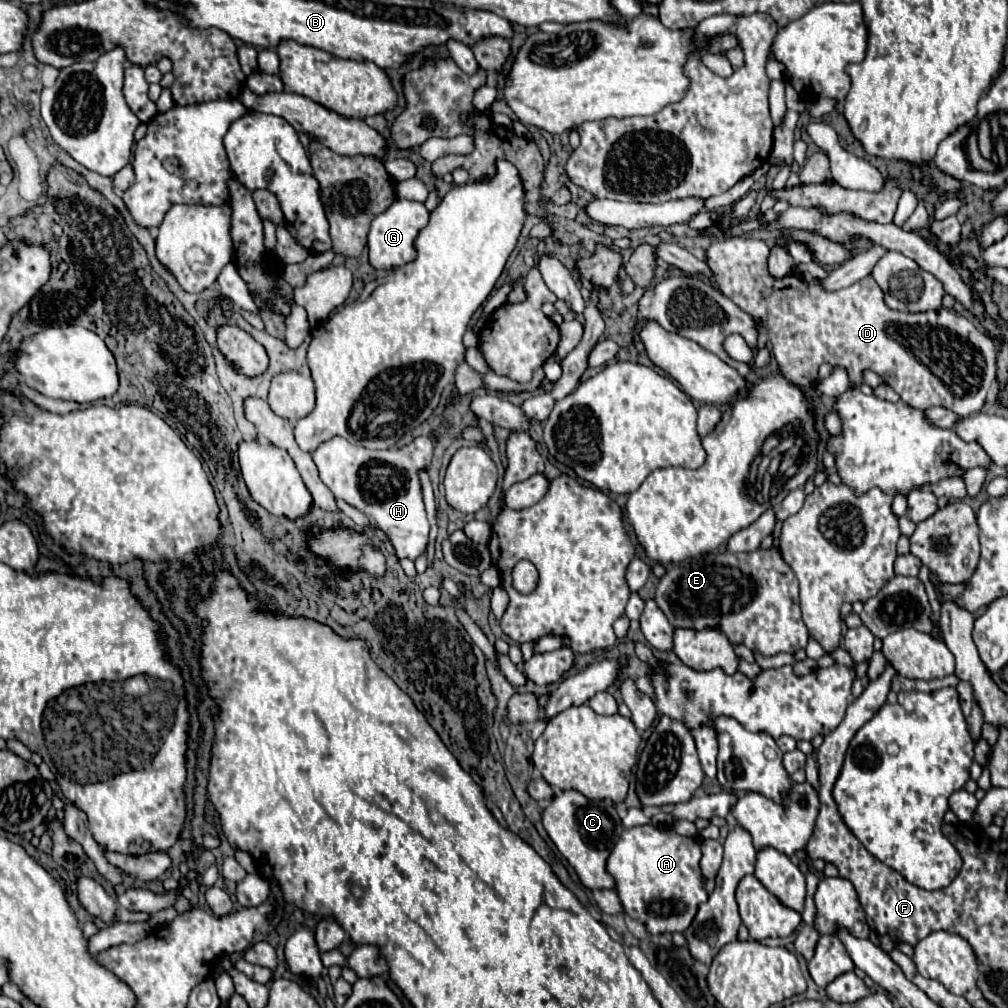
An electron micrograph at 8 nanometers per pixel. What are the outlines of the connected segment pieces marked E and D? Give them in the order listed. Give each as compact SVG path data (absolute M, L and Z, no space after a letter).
M756 549L752 553L706 553L702 557L686 559L680 565L674 565L658 583L656 597L658 607L666 613L668 621L674 627L690 627L690 629L704 629L716 627L726 633L732 645L742 643L748 649L774 655L774 653L794 653L804 649L808 643L808 629L800 617L800 603L798 603L798 579L786 561L774 549Z
M740 237L716 241L706 251L708 265L716 275L718 289L758 323L758 339L766 339L766 343L772 343L772 353L778 361L778 369L788 381L800 387L812 387L818 379L820 363L826 361L830 365L844 367L850 375L852 387L860 385L864 369L878 373L900 395L902 401L914 405L916 409L946 405L948 409L954 409L954 413L958 413L960 417L974 415L982 409L986 393L996 379L996 349L990 337L978 331L976 325L964 315L958 315L944 307L926 313L892 311L884 305L882 289L878 289L878 283L872 279L872 275L846 289L840 289L838 293L826 293L818 285L818 281L806 283L796 275L772 279L766 273L768 253L770 251L764 241Z

